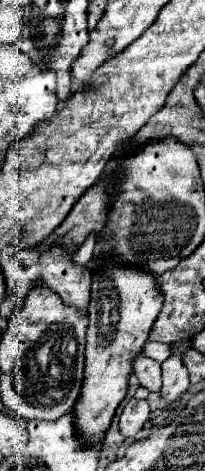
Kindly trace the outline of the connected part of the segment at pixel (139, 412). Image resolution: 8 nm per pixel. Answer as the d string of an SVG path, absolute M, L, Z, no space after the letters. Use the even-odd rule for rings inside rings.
M131 399L123 413L121 413L121 421L119 421L119 429L125 437L135 437L147 423L149 419L149 403L145 399Z

